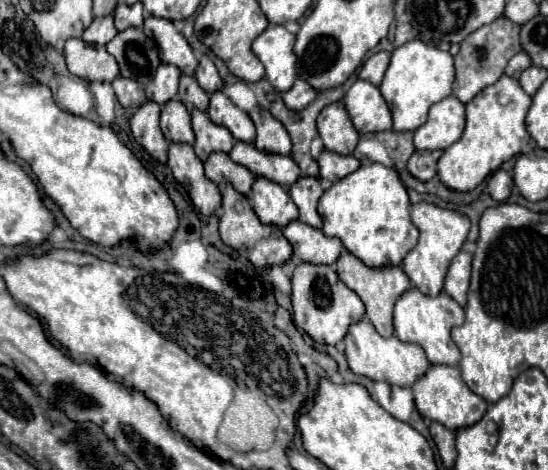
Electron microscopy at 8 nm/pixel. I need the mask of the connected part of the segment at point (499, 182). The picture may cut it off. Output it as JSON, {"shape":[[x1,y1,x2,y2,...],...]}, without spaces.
{"shape":[[504,169,494,171,492,177,488,179,488,193,492,195,492,199,506,201,510,191,512,191,512,177]]}

